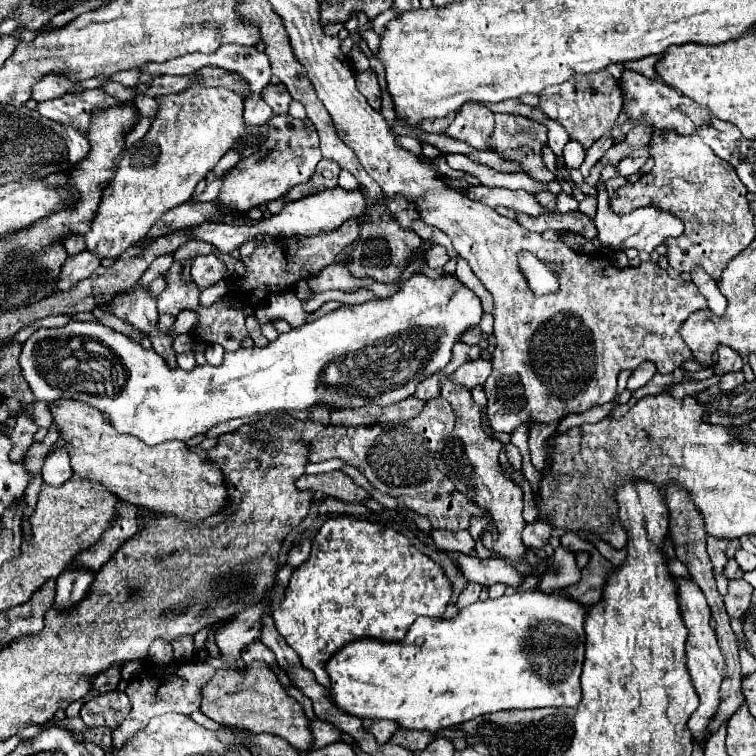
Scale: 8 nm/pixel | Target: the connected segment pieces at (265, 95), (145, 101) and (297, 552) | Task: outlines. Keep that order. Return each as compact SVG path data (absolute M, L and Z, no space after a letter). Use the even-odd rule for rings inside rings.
M268 84L260 92L260 96L274 110L274 114L288 114L288 106L292 102L292 96L286 90L286 86L282 86L282 84Z
M136 94L134 100L136 100L136 106L138 106L138 110L140 110L140 116L154 116L154 114L156 114L156 100L154 100L154 98Z
M304 542L304 544L295 545L290 554L288 554L288 566L292 568L298 568L302 562L306 562L306 558L310 556L310 542Z

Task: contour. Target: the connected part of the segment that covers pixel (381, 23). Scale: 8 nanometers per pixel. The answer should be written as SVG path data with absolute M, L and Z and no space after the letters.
M390 8L390 10L386 10L386 11L382 12L375 19L370 20L365 25L360 27L360 31L372 29L379 36L382 36L384 33L386 24L390 20L393 20L394 18L396 18L398 15L399 14L398 14L398 12L396 12L396 10L392 10L392 8Z

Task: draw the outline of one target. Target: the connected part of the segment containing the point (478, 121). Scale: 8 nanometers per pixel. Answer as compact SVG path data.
M466 102L456 112L452 126L446 128L446 136L462 140L476 150L490 150L492 148L492 132L494 132L494 112L486 108L482 102Z

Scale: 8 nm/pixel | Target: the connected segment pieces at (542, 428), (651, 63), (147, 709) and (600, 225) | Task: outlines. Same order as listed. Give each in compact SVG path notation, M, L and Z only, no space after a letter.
M532 422L530 424L530 454L532 454L532 464L536 470L542 468L544 464L544 440L548 436L552 436L558 428L558 422L550 422L550 424L544 424L544 422Z
M650 56L650 58L642 58L642 60L638 60L638 62L632 62L632 64L626 62L624 68L636 70L636 72L648 76L648 78L656 78L656 70L654 70L654 66L656 66L658 58L660 58L660 56Z
M178 678L178 688L172 690L172 686L168 688L170 684L168 682L162 682L162 684L148 684L148 686L140 686L140 692L126 692L126 696L130 698L130 704L132 704L132 710L128 714L128 718L112 732L112 742L114 746L120 750L136 732L144 730L148 726L148 722L158 716L158 714L166 714L166 712L178 712L178 714L184 714L188 716L192 710L200 710L200 702L202 702L202 686L194 686L194 684L188 684L184 678Z
M598 184L598 212L594 216L594 224L598 228L598 236L596 236L598 242L602 246L608 246L608 248L616 250L616 252L626 252L628 248L636 248L640 252L650 254L668 236L678 236L684 230L684 226L682 226L682 222L678 218L674 218L672 214L666 214L662 210L654 210L652 206L650 208L638 208L638 210L634 210L630 214L616 214L610 208L604 184Z

